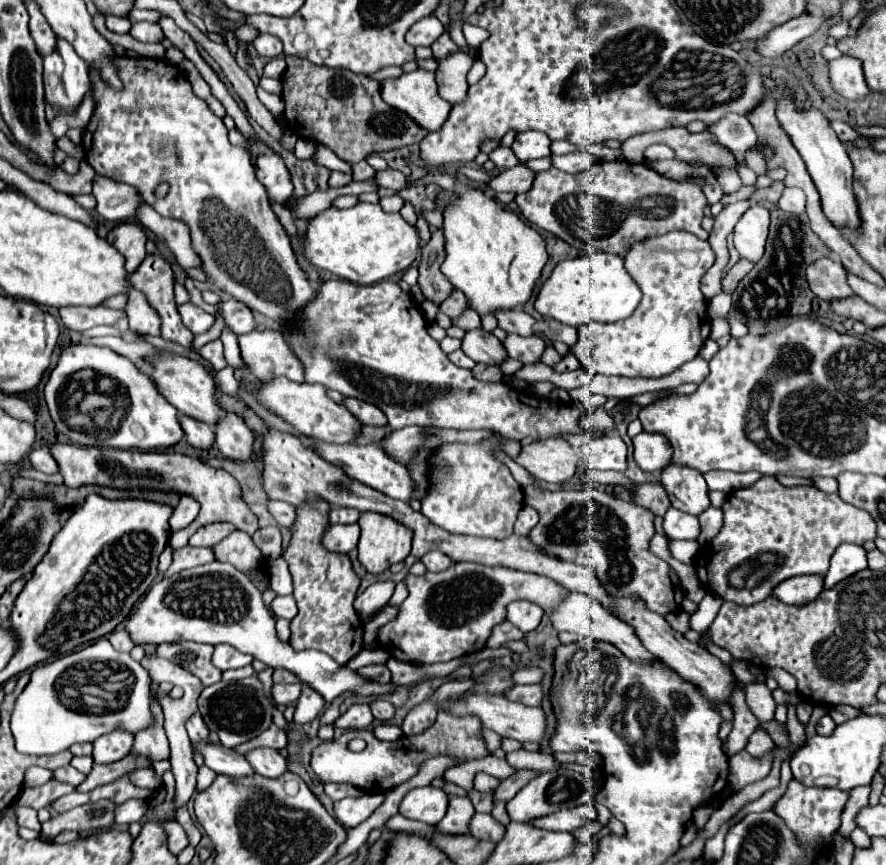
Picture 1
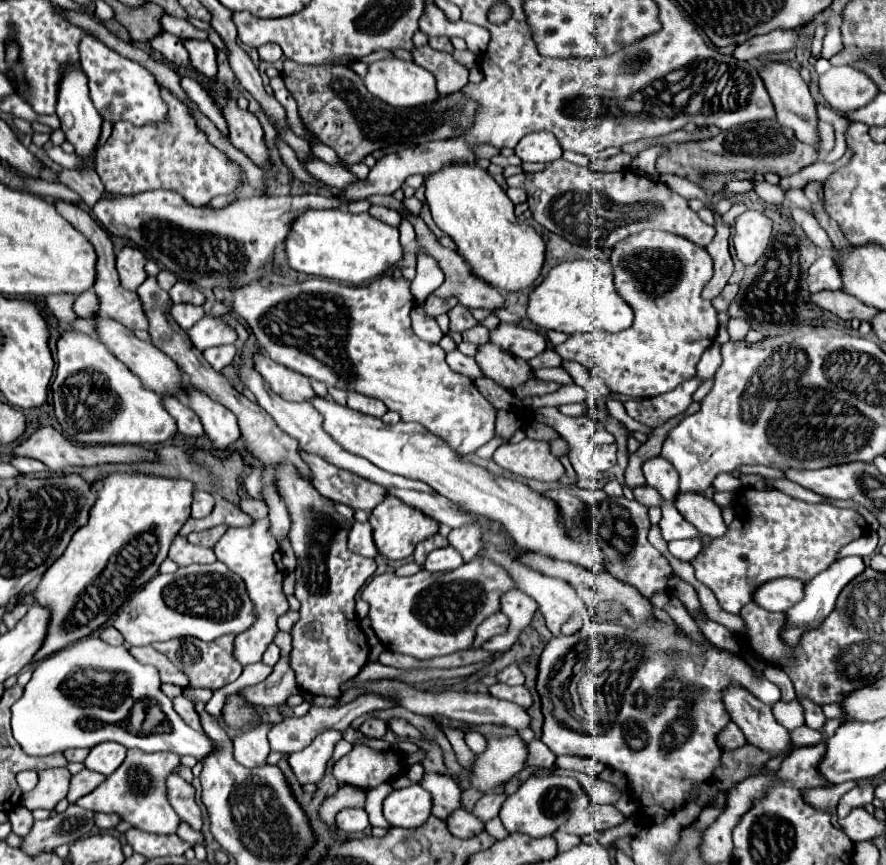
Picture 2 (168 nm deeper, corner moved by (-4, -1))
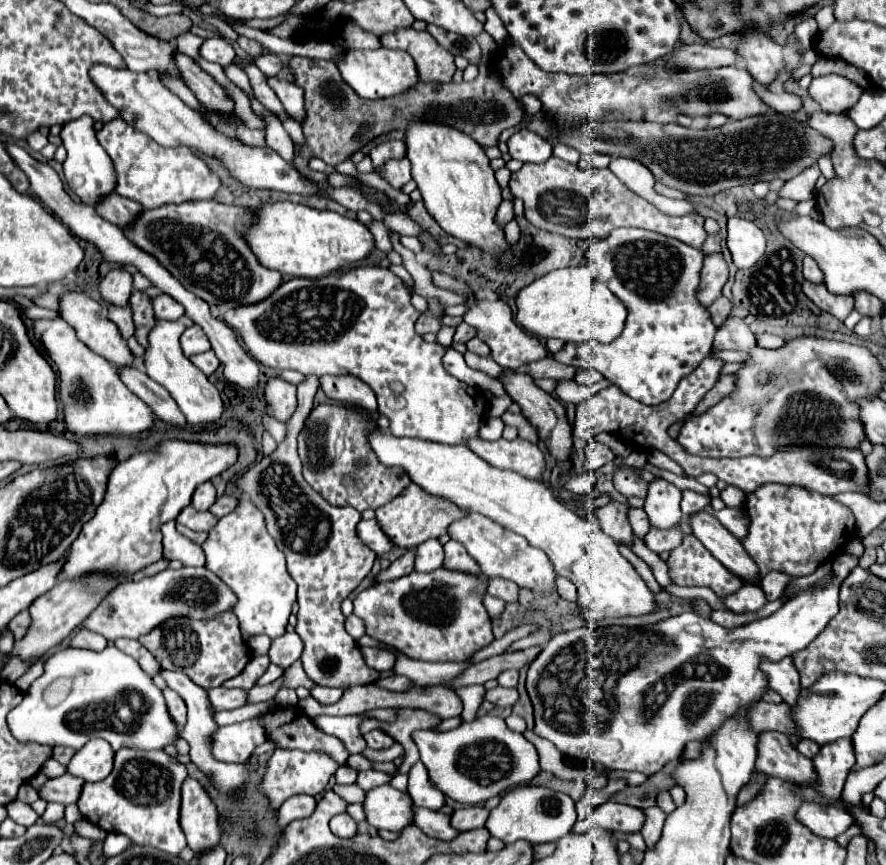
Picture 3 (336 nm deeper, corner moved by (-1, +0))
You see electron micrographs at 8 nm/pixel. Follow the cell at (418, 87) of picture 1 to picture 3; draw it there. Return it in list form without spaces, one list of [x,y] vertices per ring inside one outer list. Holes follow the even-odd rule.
[[[347,50],[345,58],[337,64],[341,70],[343,80],[361,96],[369,100],[379,100],[379,98],[391,98],[393,94],[405,94],[405,90],[411,90],[415,84],[421,82],[417,78],[417,68],[415,62],[409,54],[401,50]]]

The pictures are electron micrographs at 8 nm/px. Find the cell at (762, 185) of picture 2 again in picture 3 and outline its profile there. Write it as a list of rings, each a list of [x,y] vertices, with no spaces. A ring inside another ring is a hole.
[[[809,166],[809,170],[803,170],[801,174],[797,174],[797,178],[791,178],[783,184],[783,188],[779,190],[779,198],[791,198],[795,202],[811,200],[815,196],[815,182],[819,174],[821,172],[817,166]]]

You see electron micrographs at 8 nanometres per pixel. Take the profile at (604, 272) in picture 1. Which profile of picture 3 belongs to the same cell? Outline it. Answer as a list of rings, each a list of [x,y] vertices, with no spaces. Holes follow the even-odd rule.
[[[591,266],[559,268],[533,284],[525,286],[517,294],[517,324],[537,338],[561,338],[563,342],[589,342],[577,338],[595,338],[595,342],[613,342],[627,318],[625,306],[619,298],[595,278]]]

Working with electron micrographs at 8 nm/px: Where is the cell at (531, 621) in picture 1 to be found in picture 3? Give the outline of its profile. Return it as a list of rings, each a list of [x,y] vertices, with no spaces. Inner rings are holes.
[[[489,578],[487,592],[503,602],[517,602],[519,600],[519,586],[503,578]]]

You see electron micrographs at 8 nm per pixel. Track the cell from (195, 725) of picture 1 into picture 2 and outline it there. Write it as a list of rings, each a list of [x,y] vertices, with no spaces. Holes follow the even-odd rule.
[[[178,695],[172,699],[174,701],[174,707],[176,707],[176,713],[196,731],[202,731],[200,727],[200,715],[196,715],[196,709],[194,709],[194,703],[190,699],[186,699],[184,695]]]

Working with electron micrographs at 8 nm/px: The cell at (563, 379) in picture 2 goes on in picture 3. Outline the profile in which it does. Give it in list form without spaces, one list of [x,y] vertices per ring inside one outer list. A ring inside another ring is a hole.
[[[607,379],[593,384],[591,386],[585,386],[585,384],[579,384],[575,380],[557,380],[557,390],[555,394],[563,400],[563,402],[571,402],[571,404],[581,404],[585,400],[589,400],[593,394],[597,394],[603,388],[611,385]]]

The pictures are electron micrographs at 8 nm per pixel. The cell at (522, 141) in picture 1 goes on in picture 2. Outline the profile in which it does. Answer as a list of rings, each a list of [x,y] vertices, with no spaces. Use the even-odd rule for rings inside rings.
[[[544,131],[520,139],[520,143],[514,147],[514,153],[528,163],[550,163],[562,157],[562,149],[556,143],[556,137]]]

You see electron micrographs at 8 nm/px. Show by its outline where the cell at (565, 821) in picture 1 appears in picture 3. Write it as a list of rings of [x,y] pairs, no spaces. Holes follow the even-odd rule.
[[[605,802],[593,808],[593,812],[589,814],[589,822],[603,830],[637,832],[643,826],[643,810],[617,802]]]

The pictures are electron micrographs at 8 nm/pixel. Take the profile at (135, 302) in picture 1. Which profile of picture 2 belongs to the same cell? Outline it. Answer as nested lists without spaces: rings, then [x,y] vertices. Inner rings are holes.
[[[60,201],[56,205],[56,209],[60,211],[60,215],[64,215],[64,219],[68,219],[68,223],[72,223],[78,231],[84,231],[86,239],[94,245],[96,249],[96,255],[98,255],[98,261],[96,261],[96,281],[94,281],[94,293],[100,301],[100,315],[106,315],[106,317],[112,317],[116,319],[118,323],[122,323],[124,327],[128,327],[130,331],[134,329],[148,329],[148,319],[142,311],[142,303],[138,299],[136,293],[132,291],[124,291],[124,287],[120,287],[120,281],[118,281],[118,275],[116,275],[116,267],[114,267],[114,249],[112,249],[112,243],[108,239],[108,233],[88,215],[88,211],[72,205],[72,203],[66,203],[66,201]]]

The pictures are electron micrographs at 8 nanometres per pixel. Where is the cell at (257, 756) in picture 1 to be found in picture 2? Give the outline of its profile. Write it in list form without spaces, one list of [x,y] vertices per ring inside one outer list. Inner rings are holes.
[[[258,723],[248,731],[242,731],[234,737],[234,759],[244,767],[266,765],[266,757],[270,753],[268,747],[268,731],[272,723]]]

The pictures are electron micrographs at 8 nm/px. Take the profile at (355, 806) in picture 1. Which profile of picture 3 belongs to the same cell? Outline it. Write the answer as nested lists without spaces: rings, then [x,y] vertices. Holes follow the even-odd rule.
[[[343,812],[331,818],[331,832],[341,838],[353,838],[357,834],[357,824],[347,812]]]

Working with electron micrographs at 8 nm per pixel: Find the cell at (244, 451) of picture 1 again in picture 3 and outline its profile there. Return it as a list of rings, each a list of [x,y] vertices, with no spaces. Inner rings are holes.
[[[179,318],[175,322],[165,322],[165,320],[157,320],[157,326],[151,330],[149,334],[149,348],[143,356],[145,360],[145,372],[159,382],[165,390],[169,390],[169,394],[175,398],[175,402],[179,404],[181,412],[185,414],[187,422],[191,426],[199,426],[199,424],[215,424],[221,416],[223,416],[223,400],[219,396],[219,390],[207,380],[207,376],[197,370],[181,352],[179,346],[179,336],[185,328],[189,328],[193,322],[189,322],[189,318]]]

